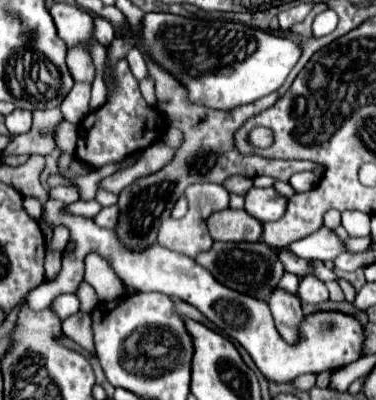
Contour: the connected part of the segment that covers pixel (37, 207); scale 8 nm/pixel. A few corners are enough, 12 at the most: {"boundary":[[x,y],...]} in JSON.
{"boundary":[[24,198],[23,207],[32,219],[41,218],[42,206],[36,198]]}

